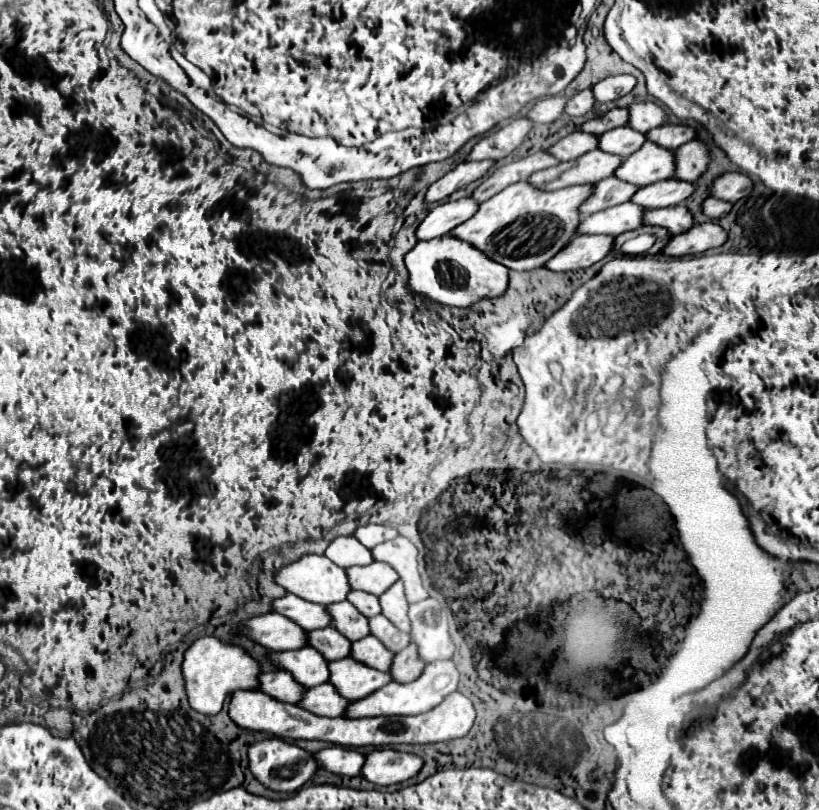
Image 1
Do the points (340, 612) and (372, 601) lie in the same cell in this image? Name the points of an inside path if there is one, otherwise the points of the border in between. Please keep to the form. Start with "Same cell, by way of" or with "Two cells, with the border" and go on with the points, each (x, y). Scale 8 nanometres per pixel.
Two cells, with the border (346, 600), (350, 604), (352, 604), (352, 606), (356, 608), (356, 610), (362, 616), (365, 616), (369, 619)

